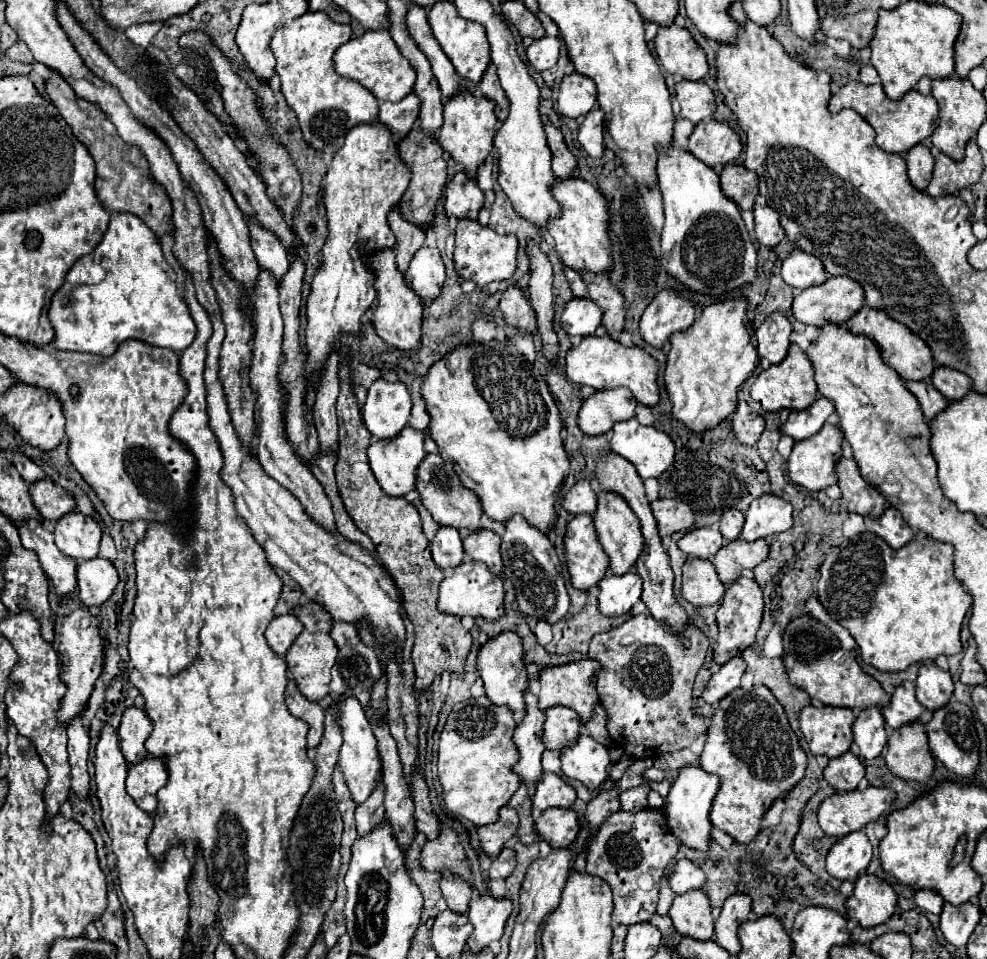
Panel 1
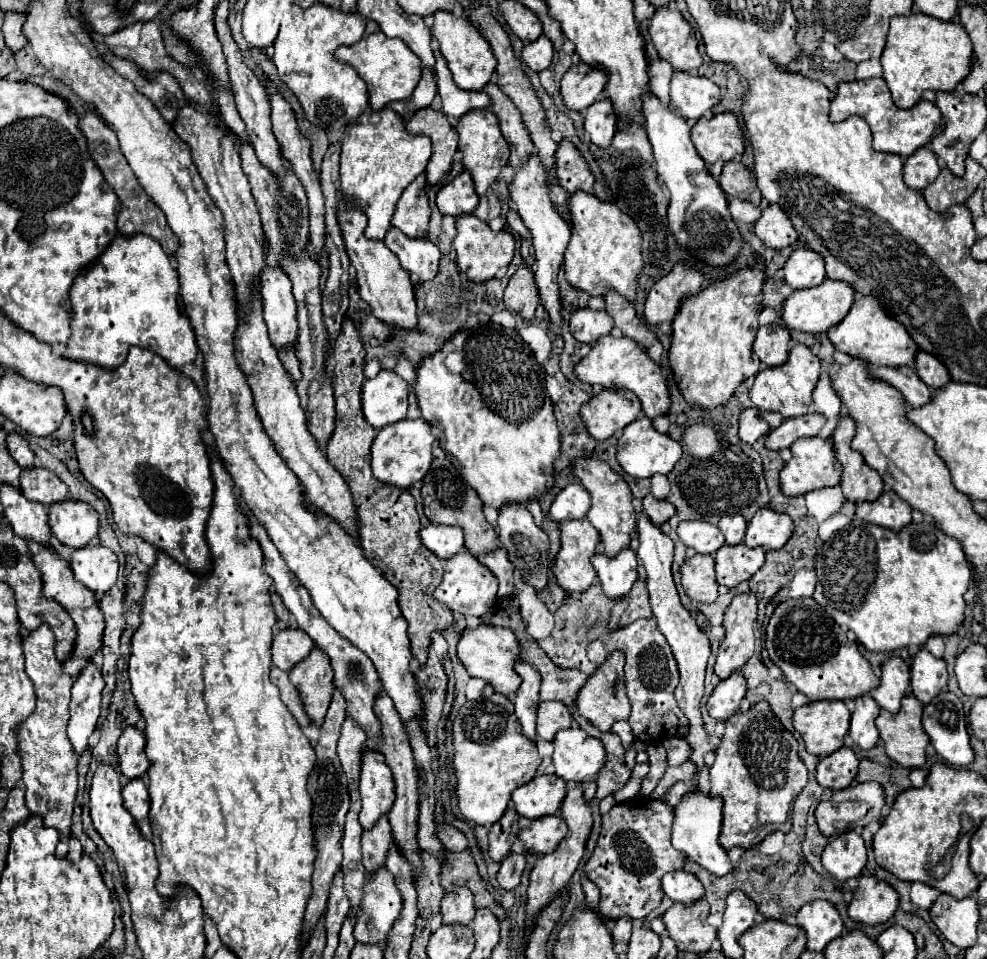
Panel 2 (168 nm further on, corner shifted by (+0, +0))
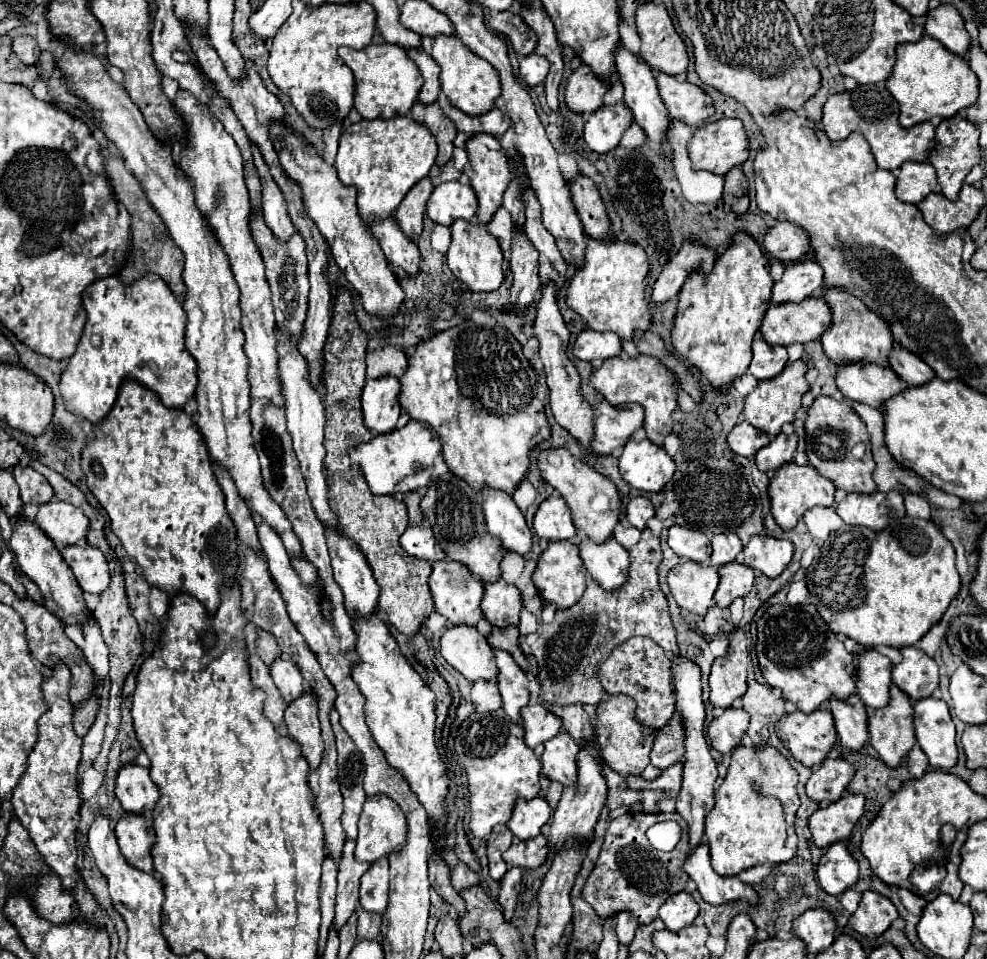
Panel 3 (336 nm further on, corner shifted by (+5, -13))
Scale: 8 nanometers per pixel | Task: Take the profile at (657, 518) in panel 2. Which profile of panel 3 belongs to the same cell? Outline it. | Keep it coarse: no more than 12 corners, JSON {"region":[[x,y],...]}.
{"region":[[645,497],[627,505],[627,519],[639,531],[655,515],[655,507]]}

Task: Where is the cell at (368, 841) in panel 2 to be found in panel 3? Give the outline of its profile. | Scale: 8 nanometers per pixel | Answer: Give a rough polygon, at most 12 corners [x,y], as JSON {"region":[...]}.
{"region":[[375,861],[361,877],[359,901],[367,911],[385,911],[389,863]]}

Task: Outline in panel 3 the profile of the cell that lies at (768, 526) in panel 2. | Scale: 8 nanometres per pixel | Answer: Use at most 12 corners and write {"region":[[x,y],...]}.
{"region":[[755,535],[745,565],[777,577],[793,557],[787,539]]}

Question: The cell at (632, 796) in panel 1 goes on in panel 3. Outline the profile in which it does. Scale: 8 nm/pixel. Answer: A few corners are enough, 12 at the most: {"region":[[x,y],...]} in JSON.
{"region":[[675,713],[655,735],[651,765],[663,771],[685,753]]}

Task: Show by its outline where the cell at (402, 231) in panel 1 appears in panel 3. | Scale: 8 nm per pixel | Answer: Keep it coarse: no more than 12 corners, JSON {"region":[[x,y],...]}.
{"region":[[431,179],[411,187],[395,211],[405,237],[417,241],[423,231]]}

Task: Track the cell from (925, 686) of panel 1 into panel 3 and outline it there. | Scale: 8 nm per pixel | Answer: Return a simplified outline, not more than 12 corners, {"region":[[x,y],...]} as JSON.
{"region":[[933,521],[843,525],[809,565],[811,603],[893,683],[939,687],[913,647],[959,593]]}

